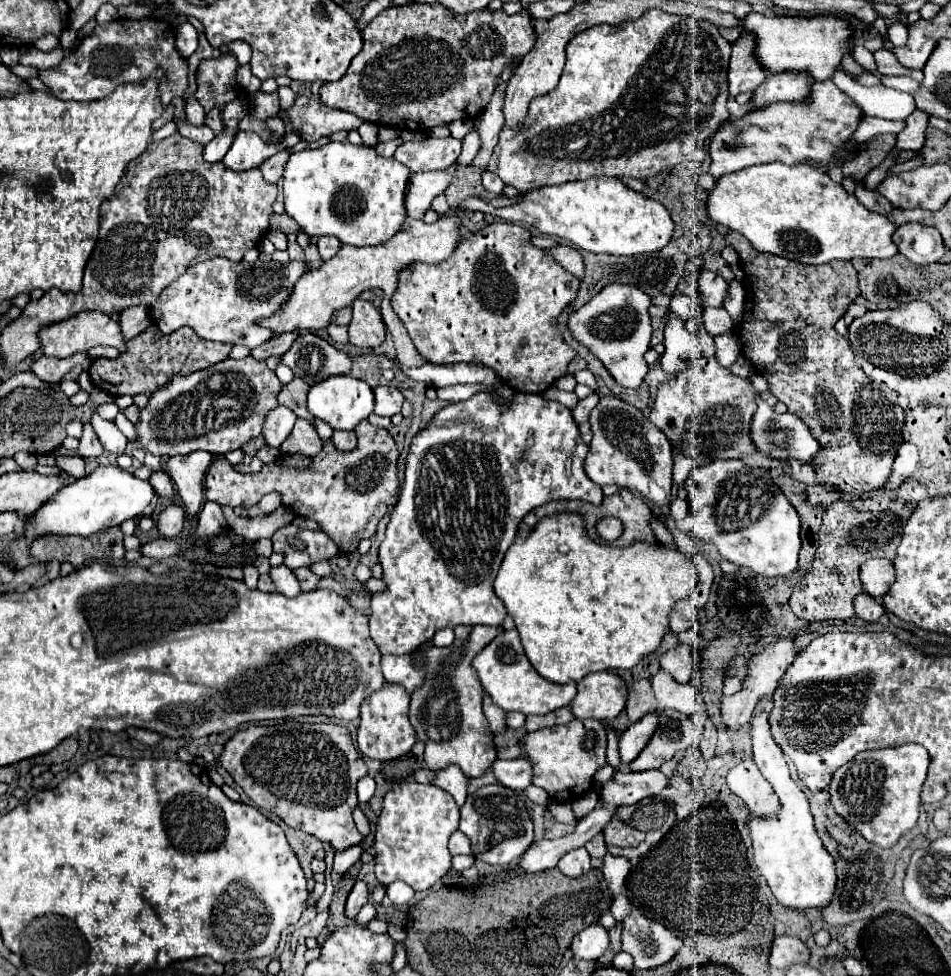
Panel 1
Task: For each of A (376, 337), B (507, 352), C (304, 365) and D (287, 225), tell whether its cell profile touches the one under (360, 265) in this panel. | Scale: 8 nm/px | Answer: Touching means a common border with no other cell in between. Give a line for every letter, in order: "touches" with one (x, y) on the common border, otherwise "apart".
A: touches (382, 319)
B: touches (396, 291)
C: touches (306, 329)
D: apart

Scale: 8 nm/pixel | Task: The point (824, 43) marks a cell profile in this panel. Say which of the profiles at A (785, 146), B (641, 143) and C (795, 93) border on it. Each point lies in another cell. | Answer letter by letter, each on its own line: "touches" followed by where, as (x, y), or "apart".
A: touches (821, 80)
B: touches (724, 37)
C: touches (793, 73)

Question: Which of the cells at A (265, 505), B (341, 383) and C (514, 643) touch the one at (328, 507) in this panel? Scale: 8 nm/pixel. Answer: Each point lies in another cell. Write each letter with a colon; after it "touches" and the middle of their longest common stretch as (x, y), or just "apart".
A: touches (272, 492)
B: touches (358, 423)
C: apart

